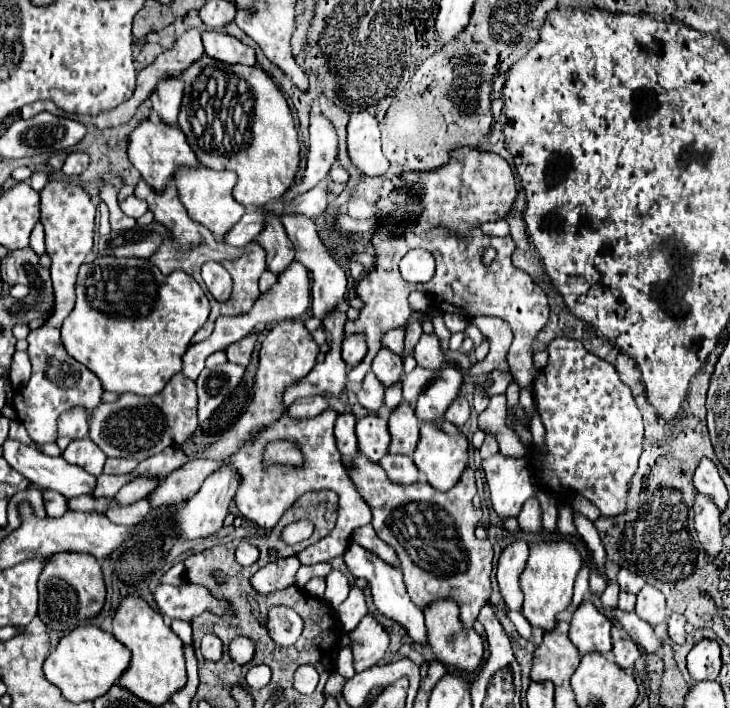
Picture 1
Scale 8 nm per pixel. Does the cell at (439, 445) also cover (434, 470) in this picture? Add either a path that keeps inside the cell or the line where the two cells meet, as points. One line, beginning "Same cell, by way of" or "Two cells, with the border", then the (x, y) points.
Same cell, by way of (438, 456)

